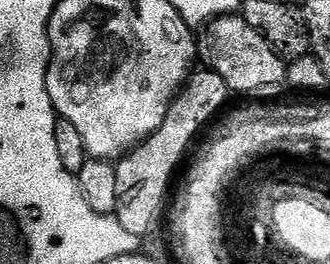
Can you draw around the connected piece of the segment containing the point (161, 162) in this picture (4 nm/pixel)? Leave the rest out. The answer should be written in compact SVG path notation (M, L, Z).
M200 70L190 77L181 93L173 99L161 127L116 163L119 196L115 217L138 240L144 239L144 234L151 233L160 222L162 225L167 199L171 194L169 181L172 180L185 149L189 145L192 147L193 137L197 133L200 135L226 109L225 101L231 97L226 75L216 74L213 70Z

